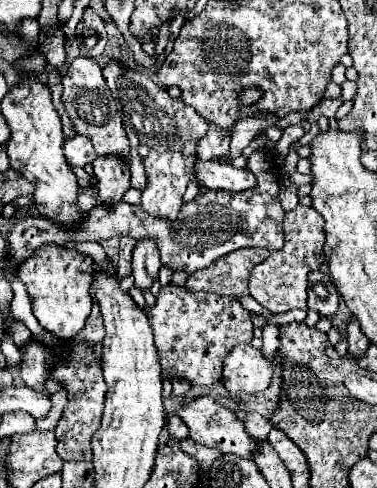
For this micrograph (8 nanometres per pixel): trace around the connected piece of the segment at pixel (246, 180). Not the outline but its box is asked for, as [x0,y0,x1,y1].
[195,161,255,191]

